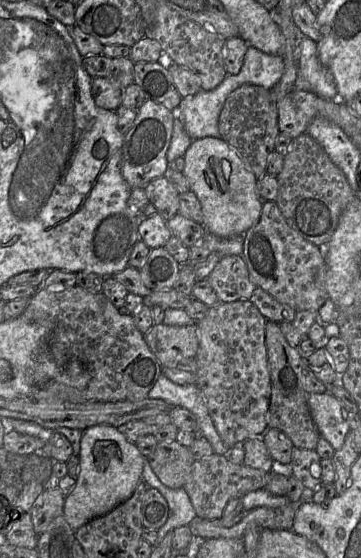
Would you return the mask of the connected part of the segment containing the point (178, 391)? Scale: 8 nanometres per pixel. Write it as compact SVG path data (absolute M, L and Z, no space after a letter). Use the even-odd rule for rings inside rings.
M161 373L148 393L150 399L161 399L171 407L181 407L195 415L198 436L205 437L214 453L226 455L231 449L220 438L203 399L203 394L196 384L178 385Z

